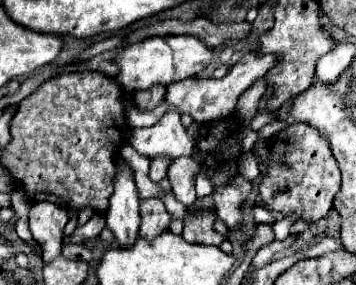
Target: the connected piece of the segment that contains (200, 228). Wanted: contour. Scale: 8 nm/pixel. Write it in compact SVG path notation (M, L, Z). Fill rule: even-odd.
M172 194L164 196L164 204L166 204L166 208L170 210L170 214L174 218L180 218L184 222L182 238L186 242L220 246L226 240L226 236L222 236L214 228L214 220L216 220L214 212L206 210L206 212L194 212L194 214L190 214L184 204L180 204L178 200L174 200Z

